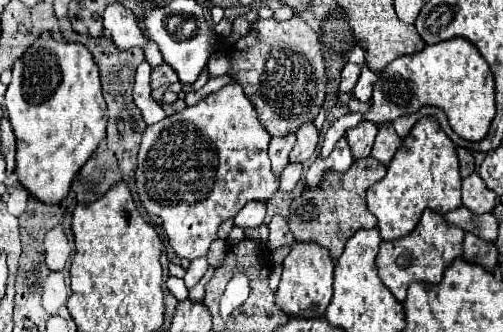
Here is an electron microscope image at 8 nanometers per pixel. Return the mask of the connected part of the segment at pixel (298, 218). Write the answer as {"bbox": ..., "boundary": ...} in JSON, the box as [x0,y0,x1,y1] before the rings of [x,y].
{"bbox":[289,156,387,262],"boundary":[[[373,156],[355,160],[345,174],[327,174],[317,190],[305,190],[291,202],[289,226],[297,242],[317,242],[329,250],[333,262],[339,260],[347,240],[361,228],[375,228],[375,216],[365,206],[365,192],[371,184],[381,180],[387,168]]]}

